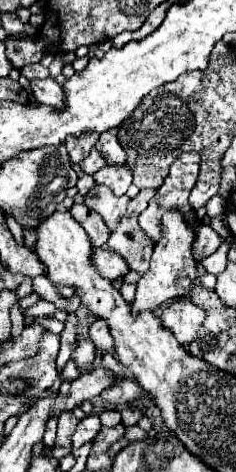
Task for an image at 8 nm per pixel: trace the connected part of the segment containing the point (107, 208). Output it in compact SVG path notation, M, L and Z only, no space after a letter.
M95 185L91 189L89 195L85 195L85 205L93 211L97 211L105 225L109 227L109 231L113 231L121 219L121 215L125 213L129 197L127 195L113 195L113 191L109 191L105 185Z

